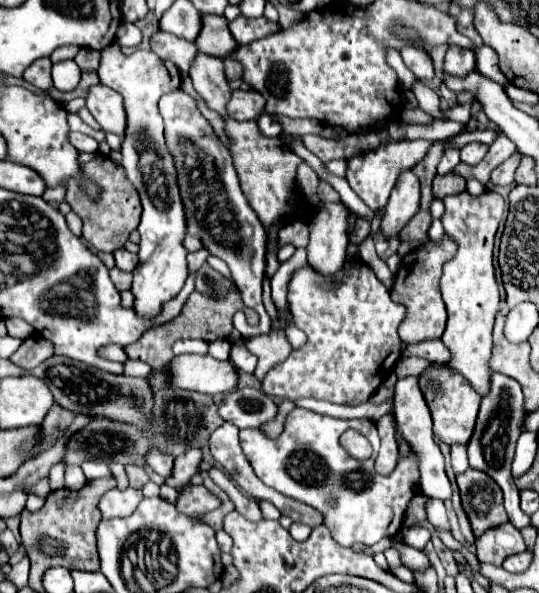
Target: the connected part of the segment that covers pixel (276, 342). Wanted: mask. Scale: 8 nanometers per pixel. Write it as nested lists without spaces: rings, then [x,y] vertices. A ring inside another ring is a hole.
[[[279,314],[279,320],[281,320],[281,330],[277,330],[277,332],[271,330],[269,334],[261,334],[261,336],[257,336],[257,338],[245,340],[247,350],[251,350],[251,352],[259,358],[257,370],[255,370],[255,378],[257,378],[257,380],[263,380],[263,378],[267,376],[267,372],[269,372],[273,366],[281,364],[281,362],[289,356],[289,352],[293,350],[291,344],[287,342],[285,334],[283,334],[283,326],[285,326],[285,320],[287,320],[287,318]]]

